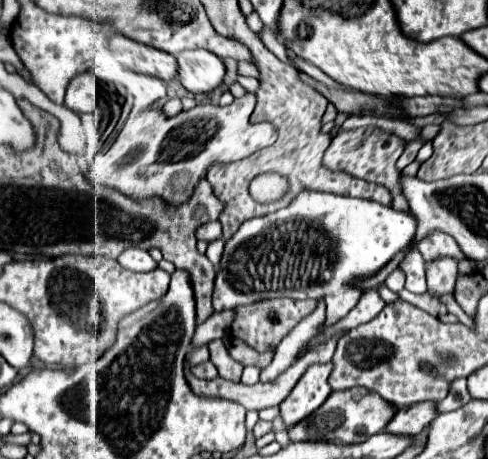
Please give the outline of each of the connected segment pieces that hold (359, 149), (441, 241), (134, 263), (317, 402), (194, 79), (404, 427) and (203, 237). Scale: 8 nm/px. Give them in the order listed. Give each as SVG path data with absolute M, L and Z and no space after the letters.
M361 127L355 131L339 131L333 137L331 145L327 147L323 163L331 171L345 171L345 173L355 175L359 179L387 187L391 193L391 205L389 207L403 211L403 213L411 213L407 199L401 191L401 171L395 167L403 149L405 149L405 141L401 137L397 137L395 133L387 133L379 127Z
M433 231L433 233L429 233L427 237L423 237L423 239L417 243L417 249L419 249L419 253L423 255L425 263L437 259L439 255L453 255L453 257L459 259L459 261L465 259L463 253L461 253L461 249L457 247L457 243L451 239L451 235L443 233L443 231Z
M129 249L129 251L121 253L117 257L117 261L121 263L121 267L125 267L129 271L153 271L157 267L153 257L145 249Z
M315 363L307 367L293 391L281 403L281 417L287 427L297 423L299 419L305 419L305 415L311 415L317 407L321 407L321 403L325 403L331 393L331 387L327 383L331 371L333 363Z
M205 49L183 51L181 55L177 55L177 61L179 81L193 95L211 93L223 83L225 77L223 61Z
M417 403L417 407L397 409L385 431L391 435L409 435L415 437L421 429L425 429L437 417L435 403Z
M218 220L218 222L208 222L197 227L195 237L197 237L197 241L207 241L207 243L219 239L221 237L221 223Z

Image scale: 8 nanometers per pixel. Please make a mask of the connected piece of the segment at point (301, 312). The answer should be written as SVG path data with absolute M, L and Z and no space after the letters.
M265 299L265 301L257 301L257 303L251 303L251 305L237 307L235 309L237 311L237 319L233 321L231 335L237 335L239 339L245 339L245 343L249 343L257 351L273 349L303 317L307 317L315 309L315 305L317 305L315 299L303 299L303 301L295 301L295 299Z

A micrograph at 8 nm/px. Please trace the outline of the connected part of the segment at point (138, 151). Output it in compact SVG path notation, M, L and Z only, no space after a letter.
M247 93L245 97L235 99L227 107L197 105L189 111L181 111L175 117L167 117L163 113L163 109L157 109L157 107L145 109L143 113L129 117L125 121L125 125L123 125L119 137L115 139L115 143L111 145L111 149L103 155L103 159L95 157L91 161L89 169L85 171L85 177L93 185L105 185L105 187L117 189L119 193L129 195L135 201L159 197L165 203L179 207L191 199L197 183L207 175L207 169L211 165L241 161L241 159L253 155L255 151L265 149L277 141L277 129L273 127L273 123L251 123L249 121L253 107L255 107L255 95Z

